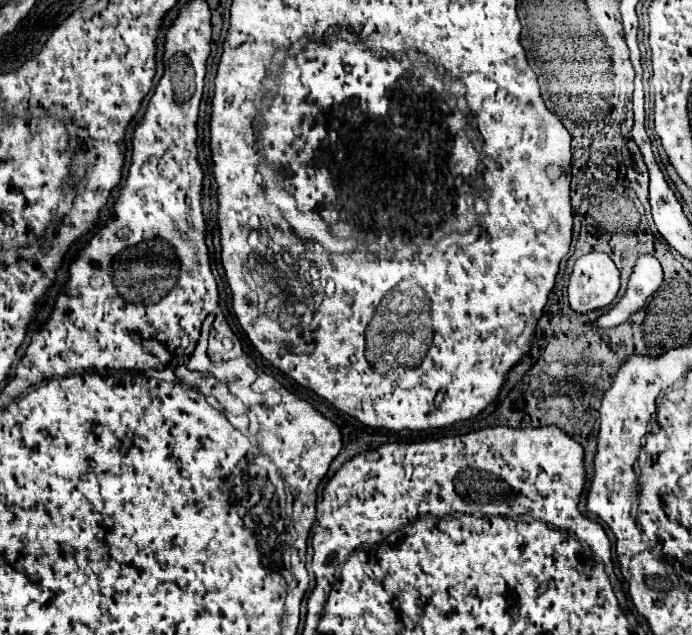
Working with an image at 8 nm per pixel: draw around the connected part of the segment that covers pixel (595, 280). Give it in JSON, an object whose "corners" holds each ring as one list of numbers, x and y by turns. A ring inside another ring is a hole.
{"corners":[[606,253,582,255,570,275,568,299,576,313,610,305,620,289,620,271]]}

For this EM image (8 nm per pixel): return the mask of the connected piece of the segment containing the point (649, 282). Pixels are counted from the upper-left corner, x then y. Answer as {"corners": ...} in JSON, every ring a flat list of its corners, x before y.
{"corners":[[642,255,630,275,628,291,626,295,604,315,600,315,594,325,600,329,610,329,620,323,624,323,630,315,640,311,650,295,658,291,662,285,662,267,656,257,652,255]]}

